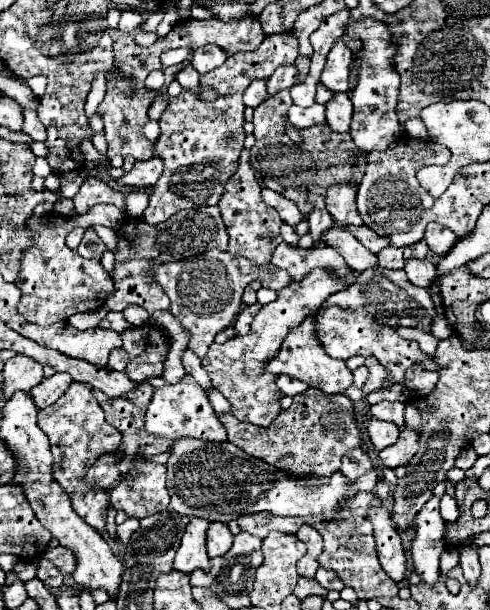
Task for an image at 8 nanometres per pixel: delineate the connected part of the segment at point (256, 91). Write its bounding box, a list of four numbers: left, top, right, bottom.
[244,80,266,108]

